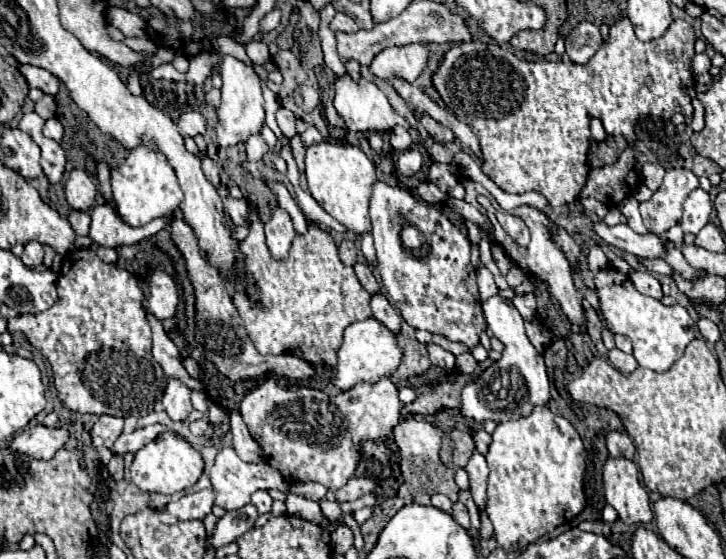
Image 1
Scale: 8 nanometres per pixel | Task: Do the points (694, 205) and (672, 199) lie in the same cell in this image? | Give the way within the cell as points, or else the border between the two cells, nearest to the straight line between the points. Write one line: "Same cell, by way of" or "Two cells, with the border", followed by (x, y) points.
Two cells, with the border (659, 235), (667, 232), (679, 223), (683, 204), (687, 196), (699, 187)

